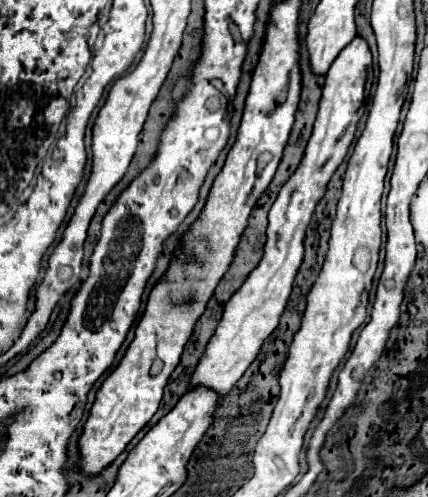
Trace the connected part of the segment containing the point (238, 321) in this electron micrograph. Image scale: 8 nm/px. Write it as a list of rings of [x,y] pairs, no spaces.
[[[357,36],[355,40],[351,40],[351,44],[347,44],[347,48],[343,48],[343,52],[335,58],[329,72],[325,74],[317,120],[309,144],[305,148],[303,160],[293,172],[293,176],[287,180],[287,184],[281,188],[275,204],[269,210],[265,254],[259,266],[247,276],[243,286],[225,304],[221,322],[215,334],[211,336],[197,370],[191,376],[189,388],[209,386],[217,392],[227,394],[249,368],[249,364],[257,358],[265,338],[277,328],[281,314],[287,306],[293,280],[303,264],[303,240],[307,226],[319,200],[325,196],[331,176],[349,152],[357,124],[365,114],[369,82],[373,82],[373,54],[369,50],[367,40]]]

